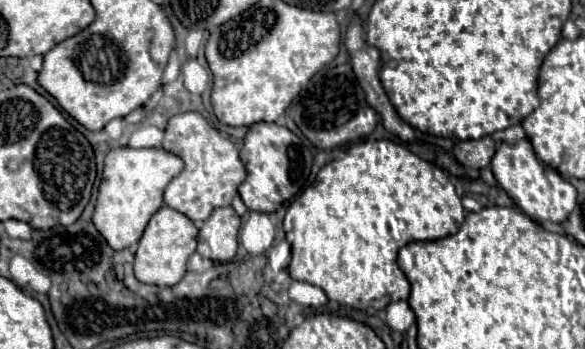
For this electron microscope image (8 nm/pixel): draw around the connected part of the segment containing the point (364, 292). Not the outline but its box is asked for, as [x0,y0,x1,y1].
[283,139,465,309]

